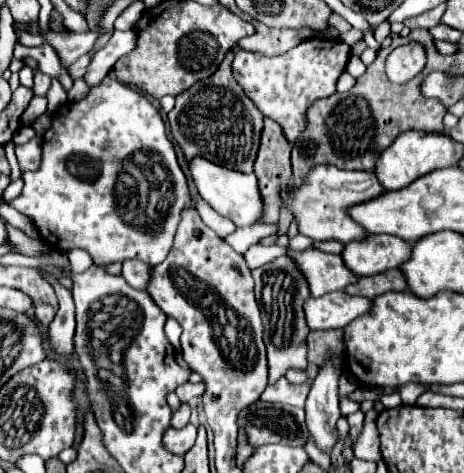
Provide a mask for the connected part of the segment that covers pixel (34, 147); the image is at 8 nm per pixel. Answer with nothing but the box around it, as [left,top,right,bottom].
[16,135,42,171]

